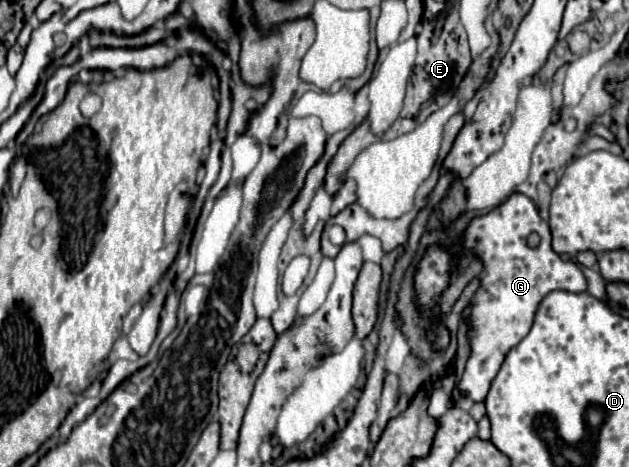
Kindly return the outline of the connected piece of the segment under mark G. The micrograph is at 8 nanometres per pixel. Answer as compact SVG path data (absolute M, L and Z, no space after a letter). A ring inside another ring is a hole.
M512 194L504 204L490 210L486 216L474 218L466 232L466 246L474 254L480 254L488 272L474 296L474 330L470 332L472 354L460 380L462 394L474 402L480 402L486 398L506 352L516 346L532 328L536 310L544 296L554 290L584 292L586 278L574 262L562 260L552 250L550 228L540 218L534 202L524 194ZM528 232L536 232L540 236L538 248L526 246Z

